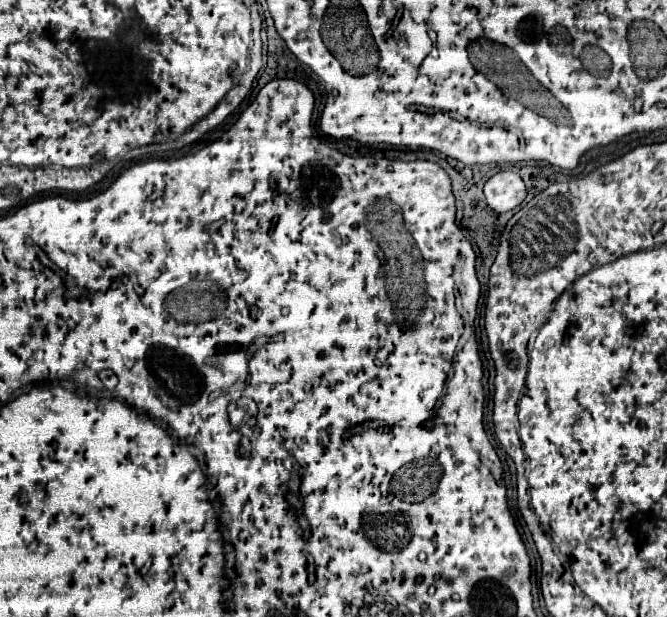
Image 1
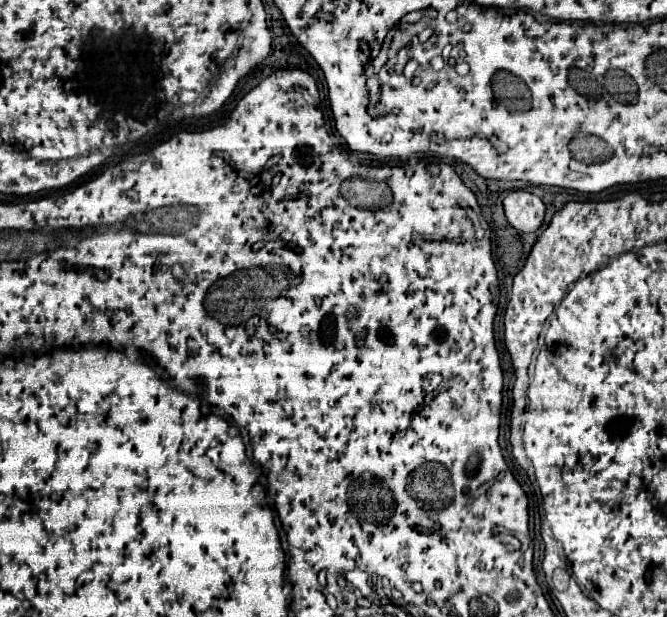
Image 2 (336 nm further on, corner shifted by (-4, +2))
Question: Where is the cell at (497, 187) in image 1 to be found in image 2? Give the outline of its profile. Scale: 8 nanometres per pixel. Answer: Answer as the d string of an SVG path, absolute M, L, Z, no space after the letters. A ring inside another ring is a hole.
M523 189L509 191L509 195L503 201L503 209L511 227L515 227L521 233L537 231L545 217L543 201L531 191L523 191Z

